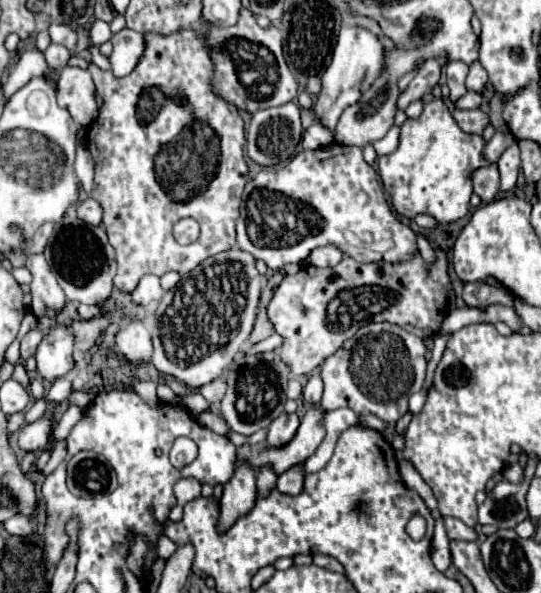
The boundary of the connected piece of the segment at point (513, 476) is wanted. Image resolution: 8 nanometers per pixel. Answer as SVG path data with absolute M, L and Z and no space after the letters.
M516 462L516 464L508 464L508 466L502 470L502 476L504 476L504 480L518 484L518 482L524 480L524 468L522 468L518 462Z

